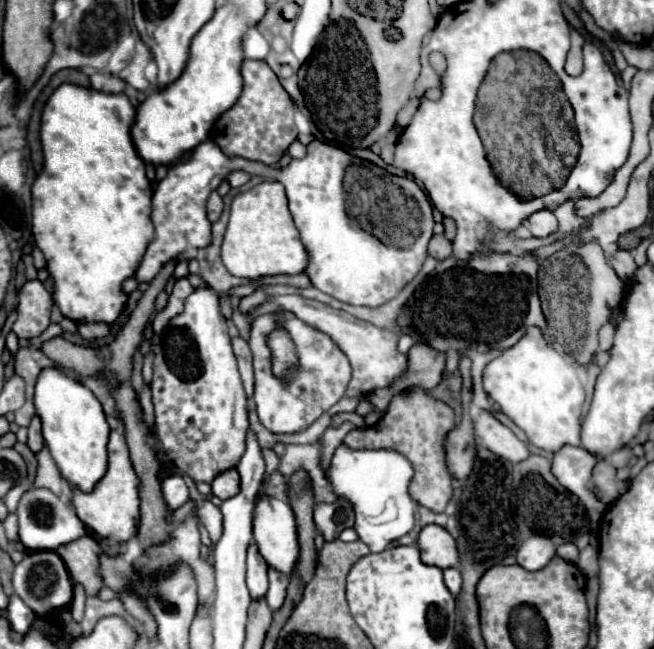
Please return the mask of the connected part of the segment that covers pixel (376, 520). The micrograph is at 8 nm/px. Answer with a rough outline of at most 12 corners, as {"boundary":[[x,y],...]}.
{"boundary":[[341,444],[325,478],[371,552],[411,532],[413,466]]}

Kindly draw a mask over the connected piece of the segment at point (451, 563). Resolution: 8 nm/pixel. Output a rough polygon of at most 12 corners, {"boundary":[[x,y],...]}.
{"boundary":[[425,526],[417,546],[429,566],[457,568],[453,536],[441,526]]}

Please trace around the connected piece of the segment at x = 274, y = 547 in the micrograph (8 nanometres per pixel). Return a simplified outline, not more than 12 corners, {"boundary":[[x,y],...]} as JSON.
{"boundary":[[257,496],[253,540],[269,566],[289,574],[297,558],[293,510]]}

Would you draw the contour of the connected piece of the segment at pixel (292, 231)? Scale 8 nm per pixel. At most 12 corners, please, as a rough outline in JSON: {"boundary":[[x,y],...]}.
{"boundary":[[281,182],[233,198],[221,258],[249,280],[307,254]]}

